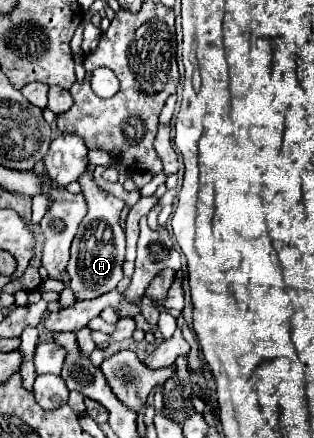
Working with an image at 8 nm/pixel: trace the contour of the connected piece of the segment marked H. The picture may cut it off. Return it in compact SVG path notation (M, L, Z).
M88 172L80 178L80 186L88 202L88 214L80 222L78 234L72 240L72 256L66 266L66 272L70 276L68 286L72 288L76 300L92 300L106 292L112 292L124 276L122 264L124 264L126 244L124 244L124 232L120 228L120 212L124 208L124 202L100 190Z

